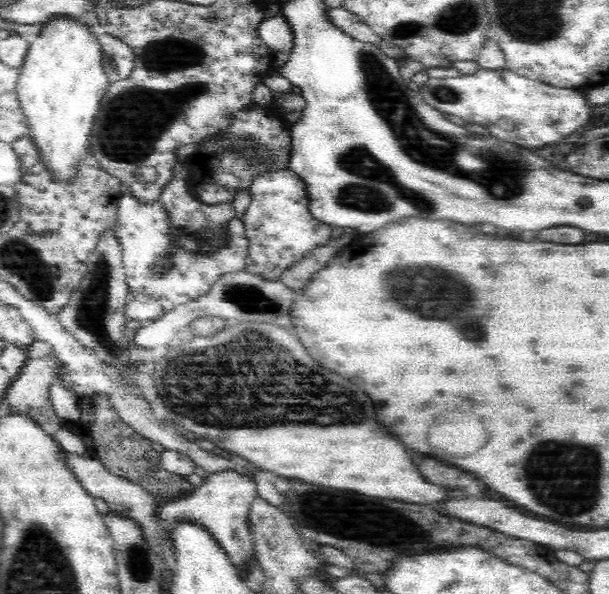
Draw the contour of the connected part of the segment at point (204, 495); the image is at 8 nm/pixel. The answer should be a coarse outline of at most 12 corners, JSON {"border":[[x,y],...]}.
{"border":[[221,470],[185,499],[160,500],[168,525],[207,530],[238,571],[253,559],[245,517],[257,483]]}

